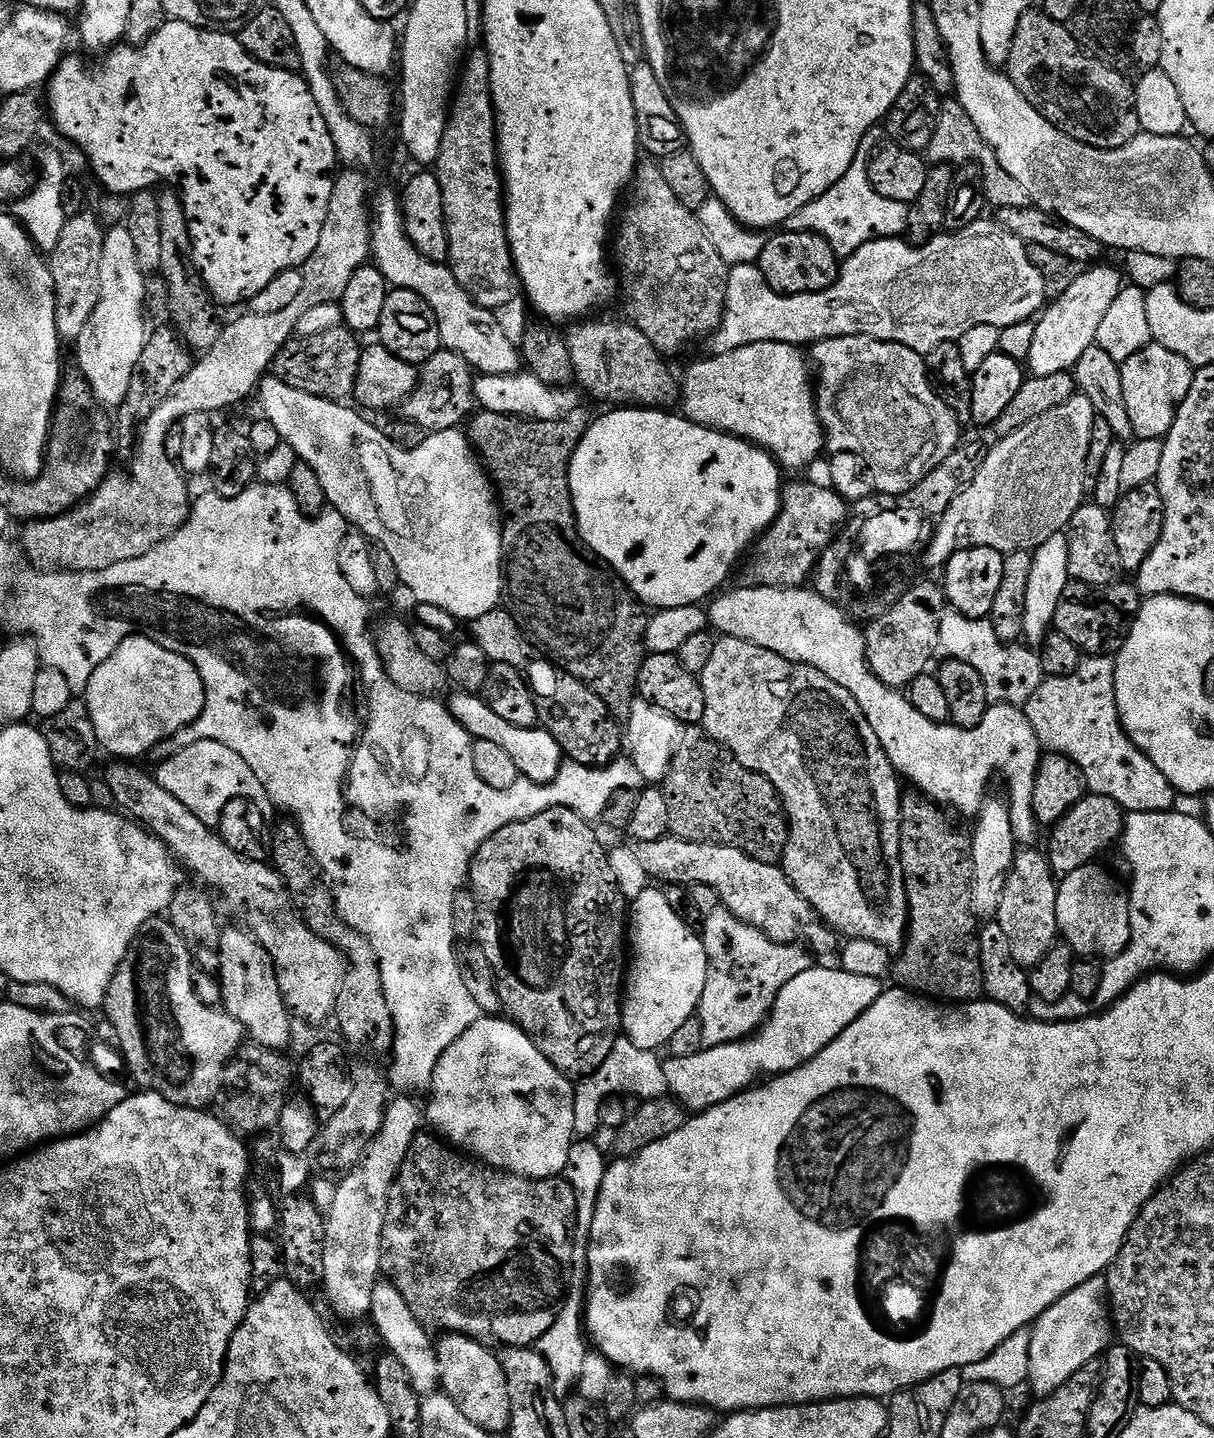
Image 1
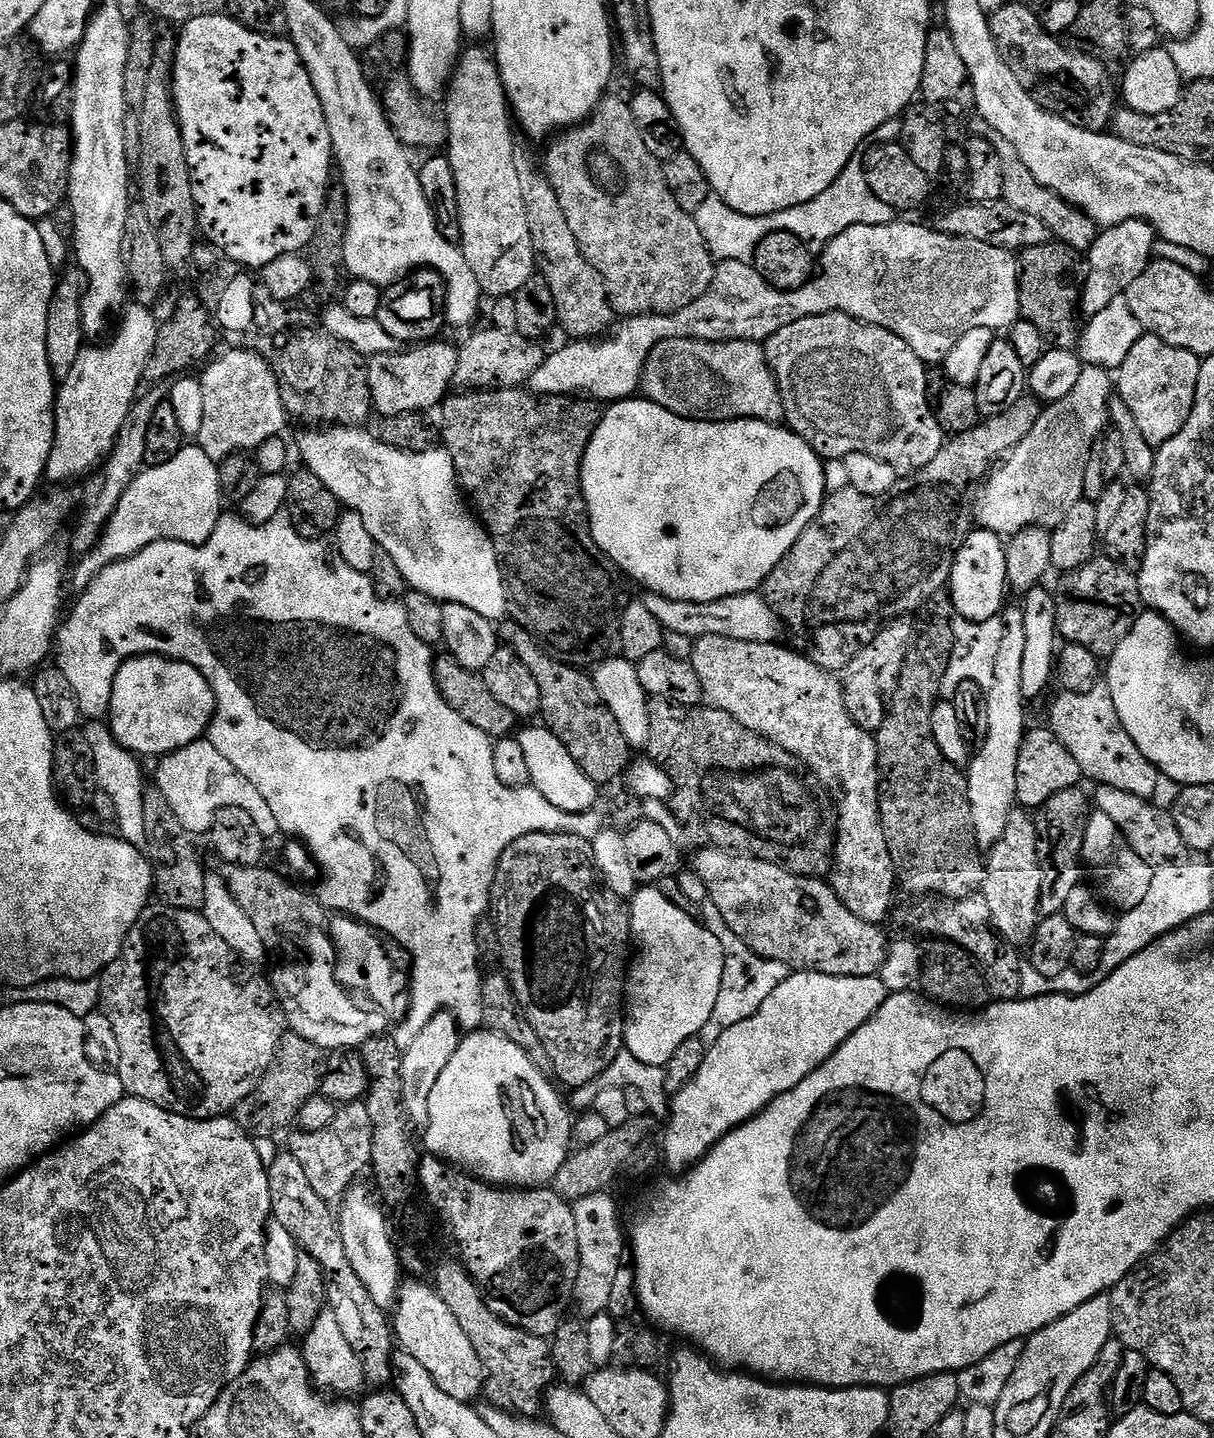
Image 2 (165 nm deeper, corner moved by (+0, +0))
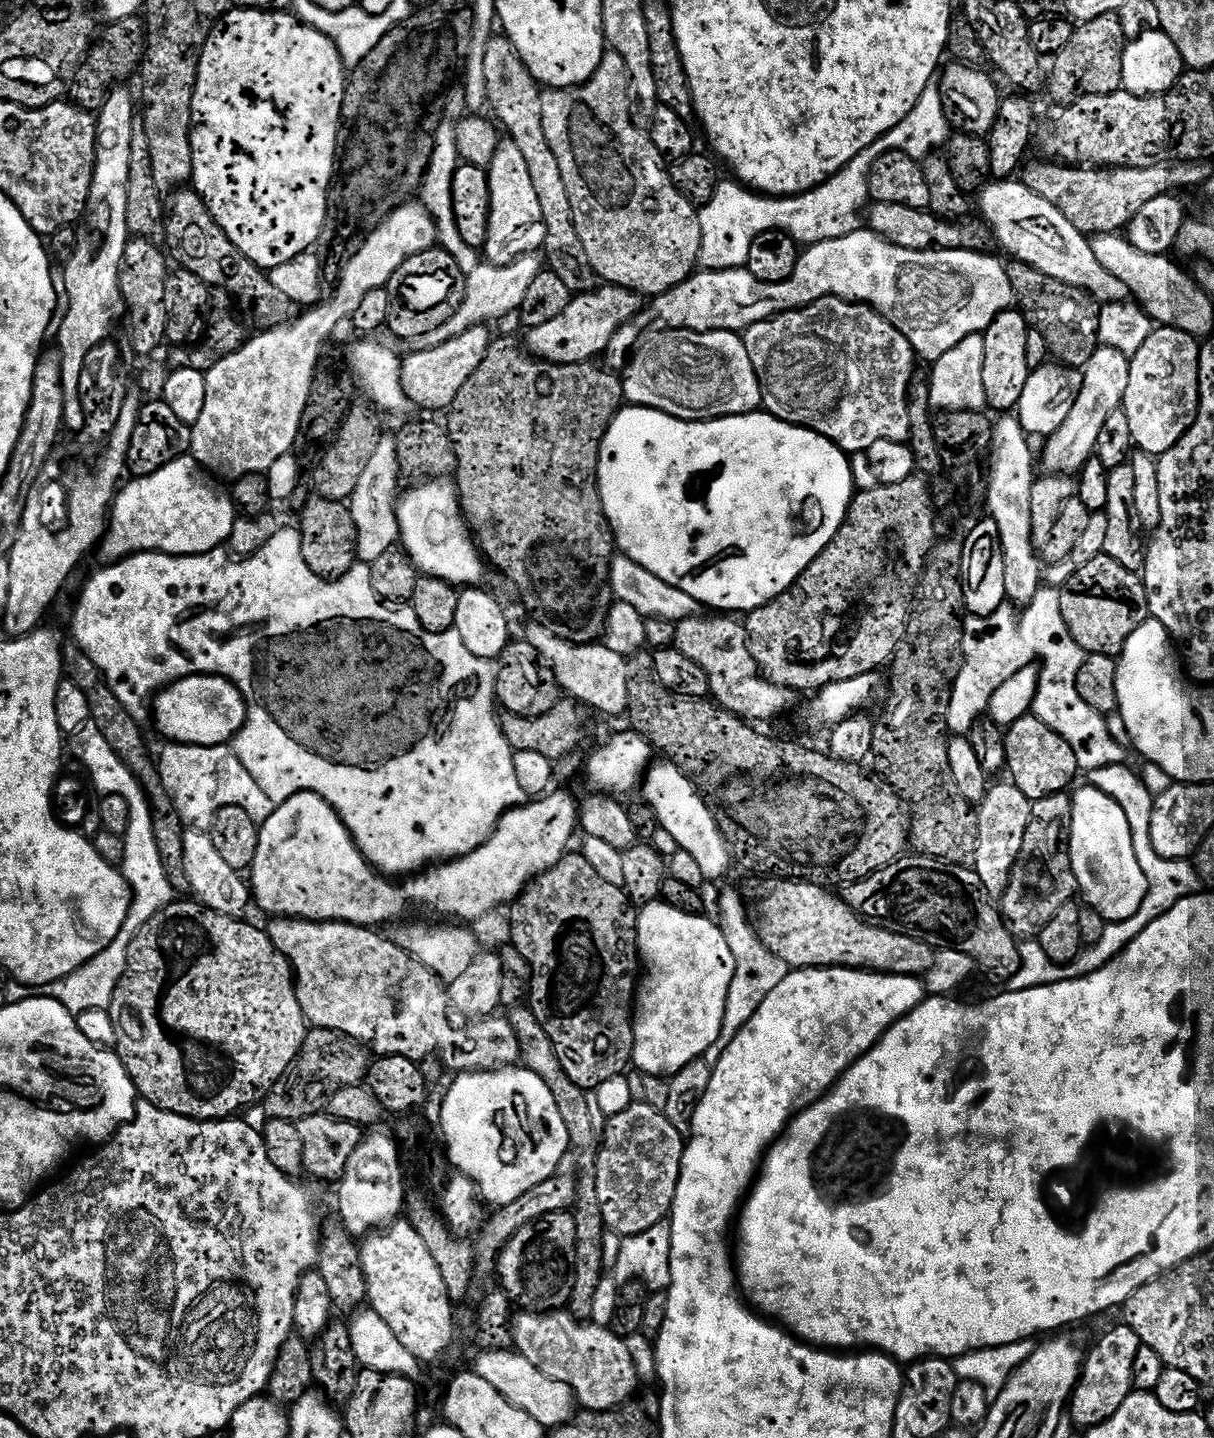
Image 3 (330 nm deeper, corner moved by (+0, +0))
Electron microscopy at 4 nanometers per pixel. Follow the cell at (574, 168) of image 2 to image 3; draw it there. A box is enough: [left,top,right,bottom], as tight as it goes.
[542,51,702,298]

